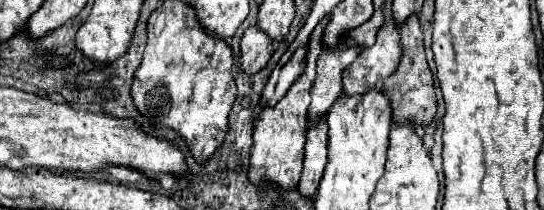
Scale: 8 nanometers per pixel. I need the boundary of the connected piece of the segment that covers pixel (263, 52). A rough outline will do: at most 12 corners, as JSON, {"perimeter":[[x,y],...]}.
{"perimeter":[[257,26],[241,38],[241,68],[257,74],[273,56],[271,38]]}

